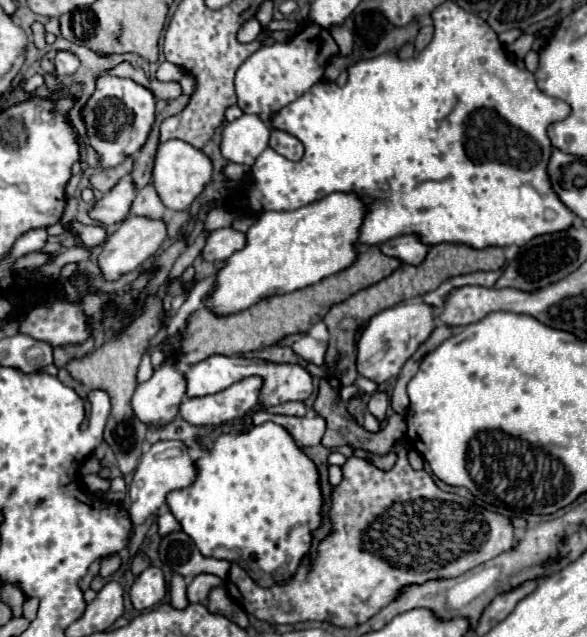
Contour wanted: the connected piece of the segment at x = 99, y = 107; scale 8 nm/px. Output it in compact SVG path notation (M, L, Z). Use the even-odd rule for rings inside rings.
M102 75L102 77L96 77L96 83L98 83L96 91L88 99L86 107L80 111L80 117L88 125L86 135L88 135L90 147L98 153L100 165L116 167L128 155L134 155L144 145L144 139L148 137L148 131L154 123L156 99L146 87L134 83L132 79Z

